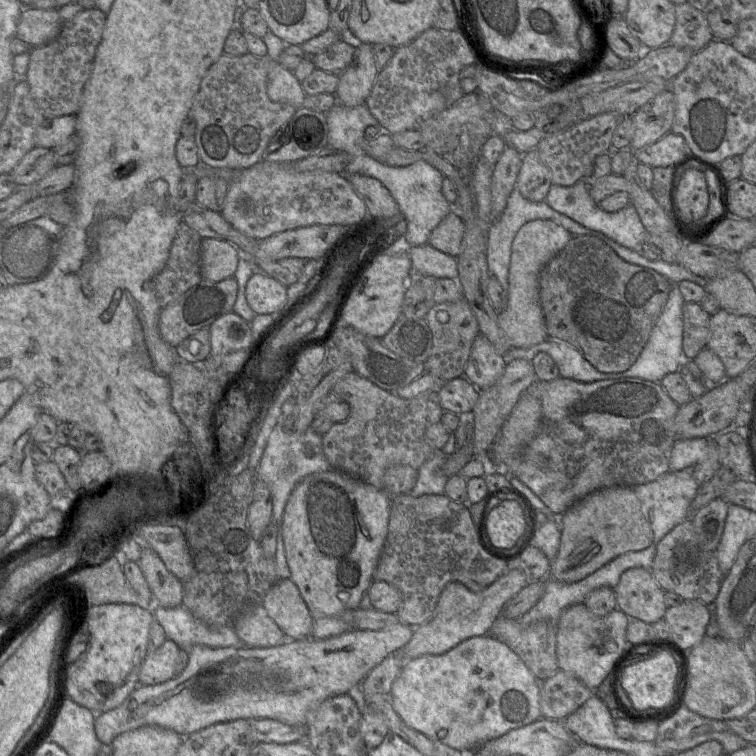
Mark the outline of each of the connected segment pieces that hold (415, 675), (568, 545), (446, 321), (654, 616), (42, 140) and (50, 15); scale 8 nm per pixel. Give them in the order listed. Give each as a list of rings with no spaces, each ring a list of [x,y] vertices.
[[[490,635],[468,638],[440,655],[424,655],[405,661],[392,684],[389,696],[393,709],[407,726],[434,741],[459,751],[472,751],[483,743],[498,738],[512,729],[520,728],[541,718],[539,681],[509,647]]]
[[[612,486],[596,490],[575,502],[560,516],[561,541],[558,553],[550,562],[551,577],[572,583],[585,578],[614,558],[630,551],[641,551],[653,542],[653,531],[644,517],[633,487]]]
[[[467,300],[431,304],[425,319],[432,334],[431,354],[424,362],[425,372],[444,381],[464,376],[472,345],[480,334],[476,316]]]
[[[634,567],[626,570],[614,591],[617,607],[630,619],[648,624],[664,619],[668,608],[665,591],[656,583],[650,569]]]
[[[75,115],[48,118],[35,131],[34,144],[35,147],[53,149],[73,136],[76,136]]]
[[[23,8],[16,37],[32,48],[40,47],[58,36],[62,24],[57,9]]]

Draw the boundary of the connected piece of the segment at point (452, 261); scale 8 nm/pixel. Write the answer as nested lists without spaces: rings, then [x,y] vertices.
[[[431,245],[411,246],[408,255],[412,263],[412,272],[416,276],[435,278],[458,278],[458,265],[454,256],[443,253]]]

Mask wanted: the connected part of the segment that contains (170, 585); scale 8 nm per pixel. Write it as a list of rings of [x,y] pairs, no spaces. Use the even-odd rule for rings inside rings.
[[[142,548],[138,564],[157,605],[168,608],[182,605],[183,582],[166,568],[155,551],[151,548]]]

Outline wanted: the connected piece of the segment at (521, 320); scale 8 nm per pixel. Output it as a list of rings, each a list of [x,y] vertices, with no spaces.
[[[547,219],[525,223],[514,237],[508,274],[508,298],[504,308],[498,311],[498,323],[512,348],[532,347],[549,337],[540,303],[539,275],[543,267],[567,245],[571,237],[563,226]]]

